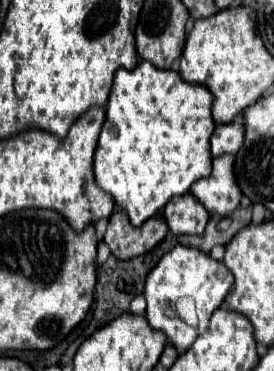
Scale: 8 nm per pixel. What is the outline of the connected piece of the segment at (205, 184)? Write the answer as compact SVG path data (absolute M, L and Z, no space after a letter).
M233 155L213 159L211 175L195 181L191 193L199 203L205 205L205 209L209 209L209 213L233 213L243 197L233 173Z

